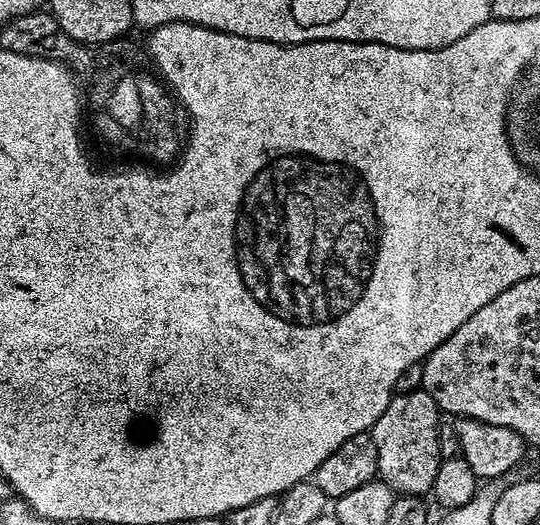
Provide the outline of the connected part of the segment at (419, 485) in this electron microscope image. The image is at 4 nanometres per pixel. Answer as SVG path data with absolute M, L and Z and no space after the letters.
M426 391L393 395L382 410L378 422L370 429L374 446L378 446L378 476L396 494L423 497L431 493L434 477L442 459L438 450L438 434L442 423L439 406Z

